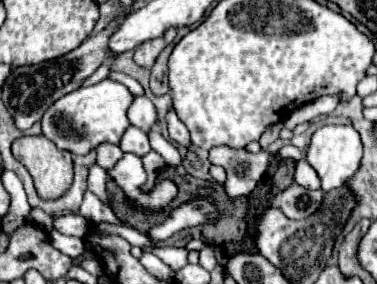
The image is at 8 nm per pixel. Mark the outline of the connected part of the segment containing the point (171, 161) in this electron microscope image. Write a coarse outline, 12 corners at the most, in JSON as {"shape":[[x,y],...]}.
{"shape":[[158,129],[148,133],[166,165],[182,165],[180,151]]}

